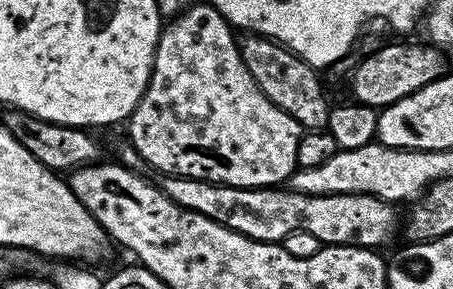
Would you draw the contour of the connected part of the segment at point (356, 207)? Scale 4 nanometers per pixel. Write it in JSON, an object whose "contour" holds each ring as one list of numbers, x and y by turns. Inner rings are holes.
{"contour":[[173,176,168,179,160,181,159,187,162,192,171,194,176,204,201,212,220,224,228,224,252,240,277,242,292,232,306,232,315,234,315,238,325,246,355,244,358,248,376,249,399,228,397,214,392,209,394,207,373,195,308,196,305,192,295,192,285,186,258,188,245,193,219,186,213,191,210,187,192,182,188,176],[233,200,237,204,245,200,245,209,241,206,233,209]]}

